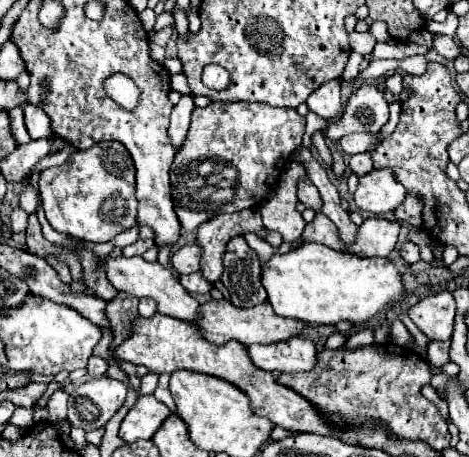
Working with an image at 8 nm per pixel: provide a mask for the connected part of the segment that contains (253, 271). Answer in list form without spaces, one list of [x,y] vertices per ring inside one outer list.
[[[233,237],[227,243],[225,269],[221,275],[223,287],[229,291],[229,301],[235,307],[255,307],[267,301],[267,293],[261,287],[261,263],[257,253],[245,243],[243,237]]]

